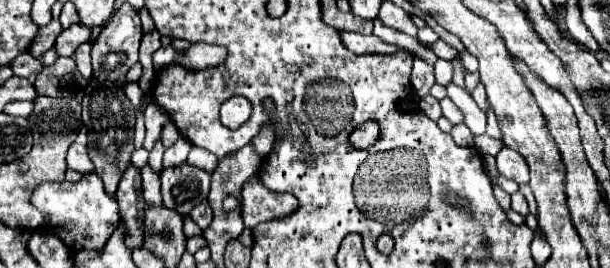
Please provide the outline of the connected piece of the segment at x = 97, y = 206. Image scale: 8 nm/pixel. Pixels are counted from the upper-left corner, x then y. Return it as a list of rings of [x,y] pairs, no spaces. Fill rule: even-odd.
[[[86,174],[80,182],[42,182],[32,198],[32,206],[44,214],[44,226],[56,230],[56,236],[66,242],[66,246],[74,252],[78,250],[102,250],[108,242],[112,232],[120,224],[118,204],[110,198],[104,188],[102,180],[96,174]]]

